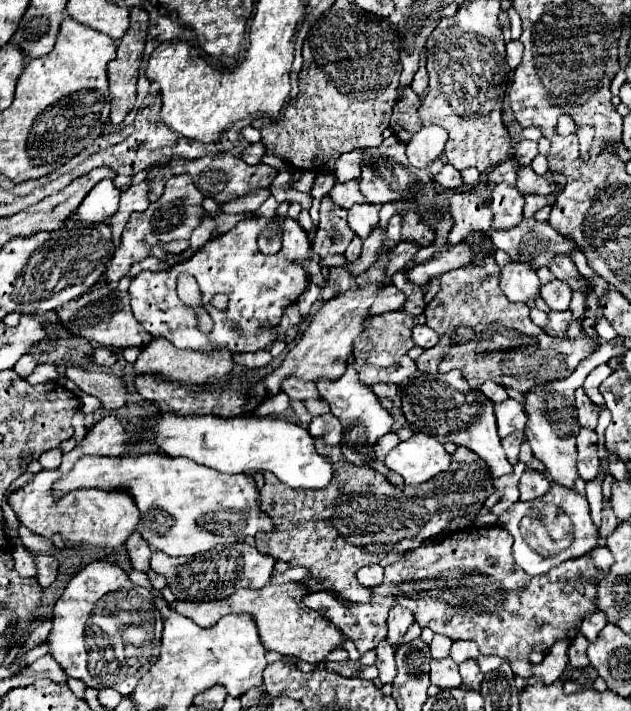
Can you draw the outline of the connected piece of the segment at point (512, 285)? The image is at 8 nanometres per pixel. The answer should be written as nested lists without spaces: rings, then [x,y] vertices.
[[[512,260],[500,270],[500,290],[510,302],[526,302],[540,294],[540,280],[530,264]]]

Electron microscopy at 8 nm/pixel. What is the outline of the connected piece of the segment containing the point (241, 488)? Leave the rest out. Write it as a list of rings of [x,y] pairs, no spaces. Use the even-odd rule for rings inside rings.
[[[142,454],[142,456],[84,456],[76,466],[54,482],[54,500],[66,496],[72,490],[98,488],[104,492],[128,492],[140,510],[140,522],[136,532],[150,544],[152,550],[162,550],[170,556],[194,556],[212,550],[218,544],[242,542],[246,536],[256,536],[270,528],[270,518],[260,510],[258,490],[254,478],[248,474],[224,474],[214,468],[206,468],[188,458],[170,458],[166,454]]]

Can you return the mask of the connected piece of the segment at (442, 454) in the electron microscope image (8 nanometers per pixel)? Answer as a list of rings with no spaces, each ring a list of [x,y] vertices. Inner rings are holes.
[[[414,434],[410,440],[404,440],[392,448],[384,464],[392,472],[400,474],[406,484],[416,486],[428,482],[442,470],[448,470],[450,460],[452,456],[436,438],[428,434]]]

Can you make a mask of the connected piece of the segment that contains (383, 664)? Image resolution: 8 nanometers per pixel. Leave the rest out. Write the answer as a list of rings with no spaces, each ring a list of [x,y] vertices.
[[[386,640],[376,648],[376,668],[380,670],[380,682],[392,684],[396,676],[395,649],[390,648]]]

